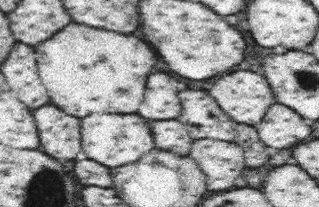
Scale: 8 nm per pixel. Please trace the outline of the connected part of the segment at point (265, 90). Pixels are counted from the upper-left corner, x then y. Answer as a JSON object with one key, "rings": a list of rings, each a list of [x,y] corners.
{"rings":[[[251,71],[223,75],[209,87],[209,95],[237,123],[257,127],[277,103],[267,79]]]}

